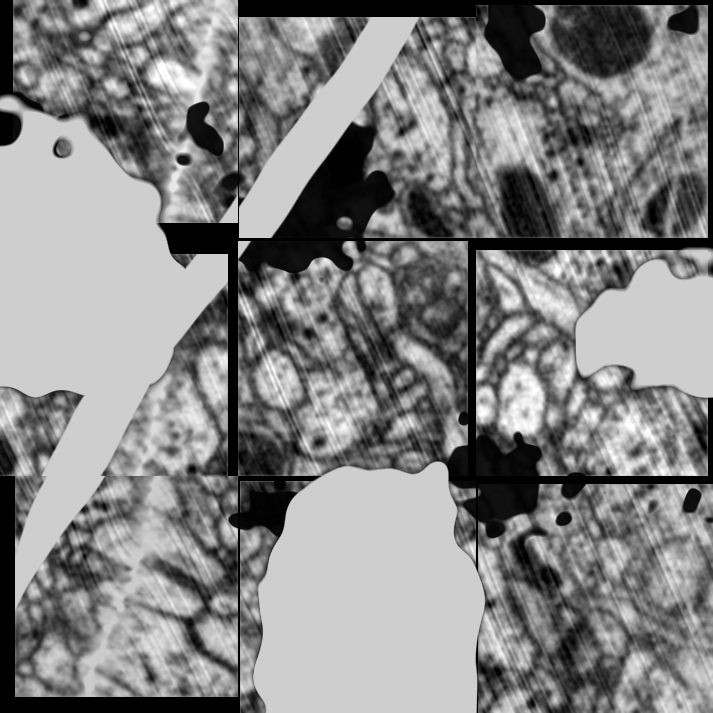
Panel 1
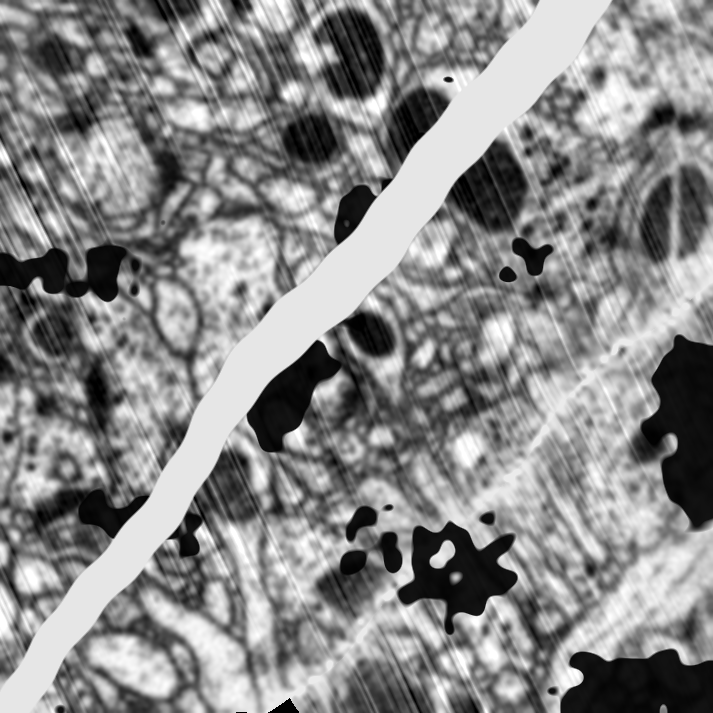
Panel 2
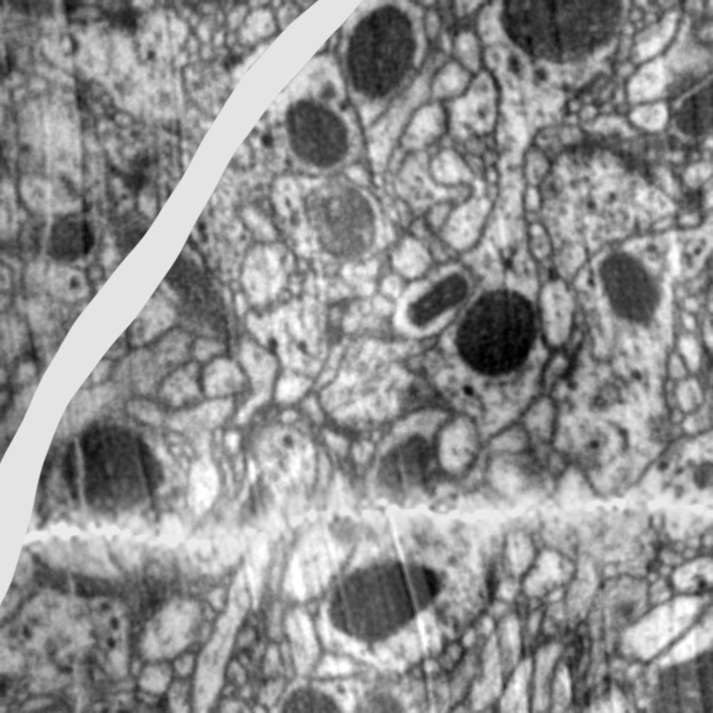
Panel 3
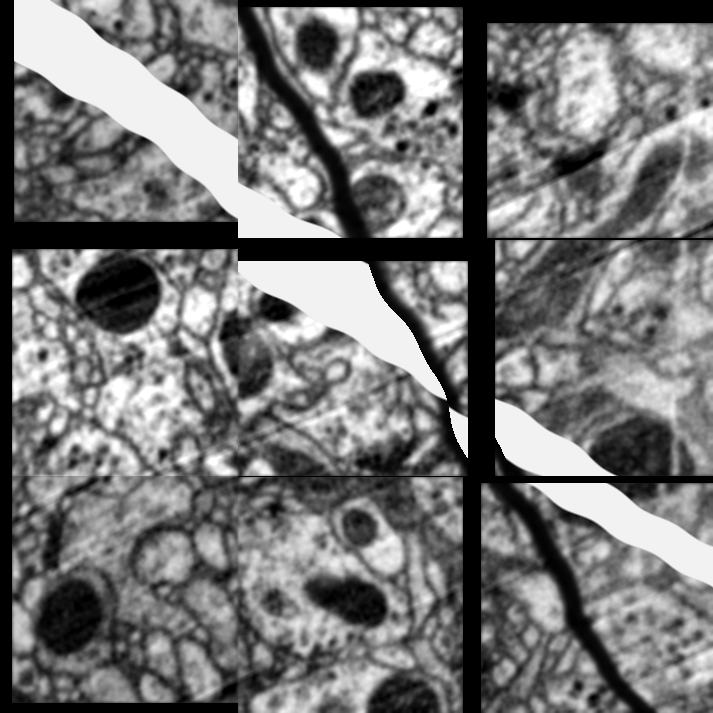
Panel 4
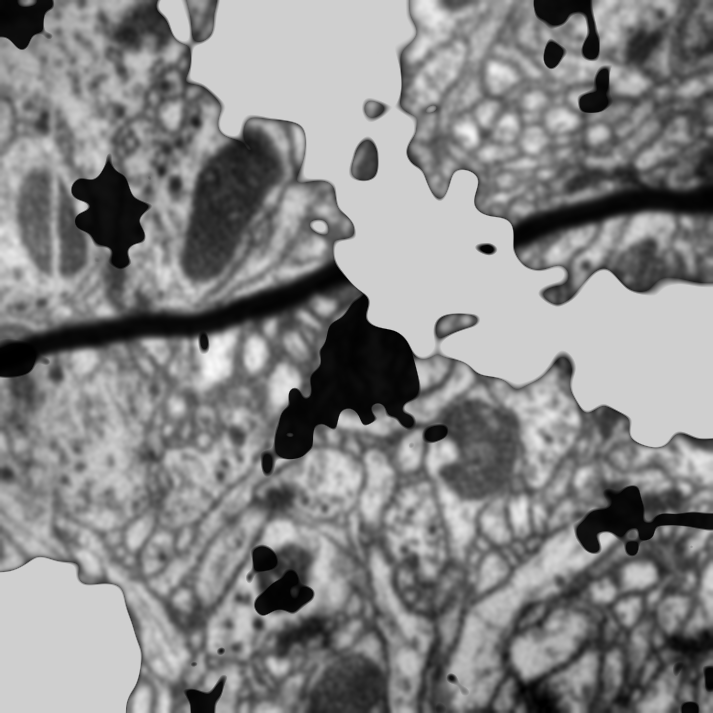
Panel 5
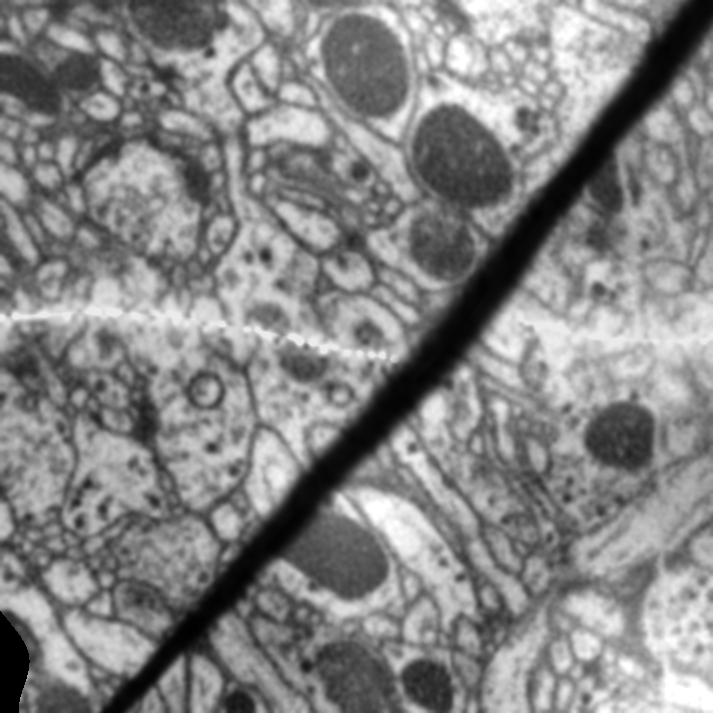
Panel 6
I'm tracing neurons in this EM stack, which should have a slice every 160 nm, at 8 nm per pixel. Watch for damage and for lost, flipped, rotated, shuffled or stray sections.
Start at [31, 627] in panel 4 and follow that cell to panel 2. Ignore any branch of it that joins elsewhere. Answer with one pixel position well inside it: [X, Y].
[136, 664]

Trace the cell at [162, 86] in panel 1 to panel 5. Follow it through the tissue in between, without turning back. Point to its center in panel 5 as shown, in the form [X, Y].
[562, 120]

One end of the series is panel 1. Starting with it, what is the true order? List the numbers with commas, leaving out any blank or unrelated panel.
1, 5, 2, 6, 3, 4

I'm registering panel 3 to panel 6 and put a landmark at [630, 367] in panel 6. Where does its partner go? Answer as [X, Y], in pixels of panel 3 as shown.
[104, 392]

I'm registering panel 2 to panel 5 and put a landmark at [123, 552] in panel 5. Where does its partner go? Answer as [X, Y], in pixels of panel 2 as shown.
[623, 574]

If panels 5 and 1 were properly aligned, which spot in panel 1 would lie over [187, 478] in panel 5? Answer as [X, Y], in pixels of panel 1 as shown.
[550, 501]

